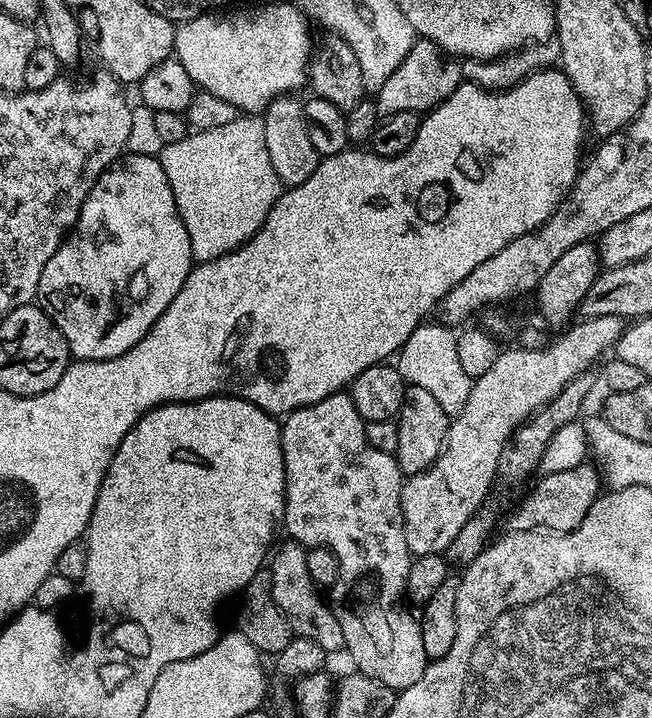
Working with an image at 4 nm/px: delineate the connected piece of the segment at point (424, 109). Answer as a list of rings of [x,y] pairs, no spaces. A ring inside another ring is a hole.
[[[417,38],[410,46],[410,54],[406,54],[406,58],[402,58],[402,66],[398,66],[398,70],[394,70],[394,74],[390,74],[390,78],[386,78],[386,82],[382,82],[380,89],[374,93],[376,108],[381,114],[393,112],[427,114],[443,100],[450,98],[450,94],[454,94],[454,90],[461,83],[460,60],[457,57],[449,56],[447,52],[443,52],[434,42]]]

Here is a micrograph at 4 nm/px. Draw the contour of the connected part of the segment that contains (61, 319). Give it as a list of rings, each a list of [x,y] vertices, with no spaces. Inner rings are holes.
[[[128,154],[119,162],[107,168],[98,178],[98,182],[90,190],[86,202],[82,202],[82,210],[76,219],[76,226],[65,236],[64,241],[54,250],[50,262],[46,262],[46,270],[42,270],[42,278],[38,278],[38,290],[36,291],[36,300],[38,306],[62,330],[62,338],[66,338],[66,346],[69,353],[76,360],[109,360],[118,358],[126,354],[166,314],[166,306],[174,302],[174,297],[178,295],[178,290],[182,290],[182,282],[192,273],[194,261],[192,258],[192,247],[190,246],[190,234],[186,234],[186,226],[178,214],[178,206],[174,202],[174,194],[170,190],[170,182],[166,178],[166,170],[162,170],[159,159],[155,155],[133,155]]]

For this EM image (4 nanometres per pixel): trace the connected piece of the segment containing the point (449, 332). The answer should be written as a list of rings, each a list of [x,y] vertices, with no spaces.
[[[422,323],[414,330],[414,334],[410,334],[410,338],[406,338],[394,360],[405,385],[422,386],[422,390],[427,390],[450,418],[460,412],[462,406],[466,406],[466,398],[470,394],[473,381],[473,377],[468,376],[458,363],[456,337],[457,333],[447,324]]]

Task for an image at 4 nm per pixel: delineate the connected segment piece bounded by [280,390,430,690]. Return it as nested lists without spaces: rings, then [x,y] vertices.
[[[341,390],[330,394],[330,398],[322,398],[322,402],[314,402],[310,406],[302,406],[298,410],[288,413],[283,417],[280,424],[280,441],[282,442],[282,458],[284,459],[284,518],[282,521],[283,531],[288,531],[295,543],[305,549],[322,548],[327,546],[334,554],[338,562],[338,570],[335,579],[331,581],[332,600],[330,596],[330,607],[338,618],[338,626],[342,626],[344,635],[344,648],[352,655],[352,660],[357,669],[366,673],[370,678],[378,678],[378,682],[386,682],[386,686],[397,690],[403,690],[414,686],[418,678],[430,663],[425,648],[422,646],[422,630],[420,629],[419,619],[414,615],[413,609],[406,603],[406,578],[414,559],[411,550],[406,546],[404,537],[404,515],[402,514],[402,490],[406,479],[400,471],[395,455],[382,450],[374,450],[374,446],[368,444],[365,421],[358,414],[358,406],[354,406],[351,395],[347,391]]]

